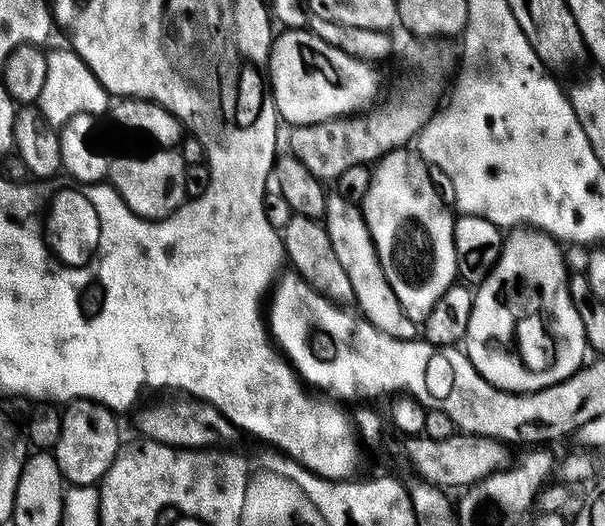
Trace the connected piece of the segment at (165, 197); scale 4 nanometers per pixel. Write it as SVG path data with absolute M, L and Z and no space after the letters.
M156 149L152 153L153 155L148 155L145 159L113 158L108 169L107 182L133 215L147 221L159 221L169 219L186 202L184 163L175 150Z

